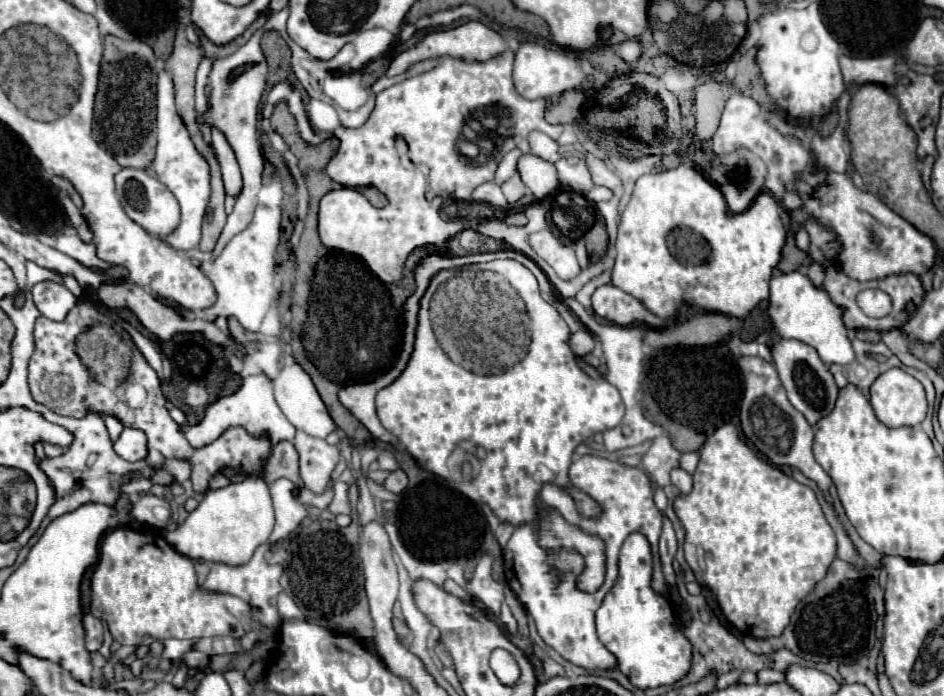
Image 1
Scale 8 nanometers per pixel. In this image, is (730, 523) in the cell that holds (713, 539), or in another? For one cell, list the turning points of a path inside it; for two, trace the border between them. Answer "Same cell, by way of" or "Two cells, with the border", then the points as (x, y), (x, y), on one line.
Same cell, by way of (726, 536)

